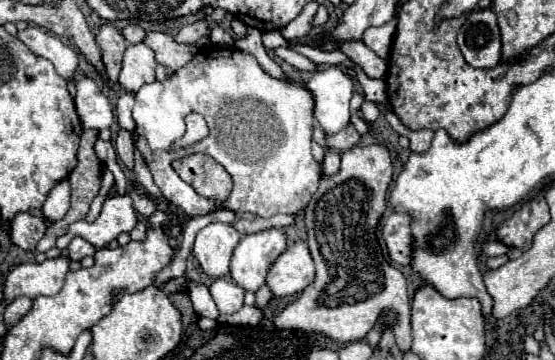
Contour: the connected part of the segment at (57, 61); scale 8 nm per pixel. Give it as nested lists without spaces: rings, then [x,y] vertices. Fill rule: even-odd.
[[[29,25],[25,31],[17,33],[17,39],[23,41],[35,55],[49,59],[57,73],[65,79],[75,79],[75,69],[77,69],[77,53],[63,45],[63,41],[57,35],[49,35],[37,25]]]

